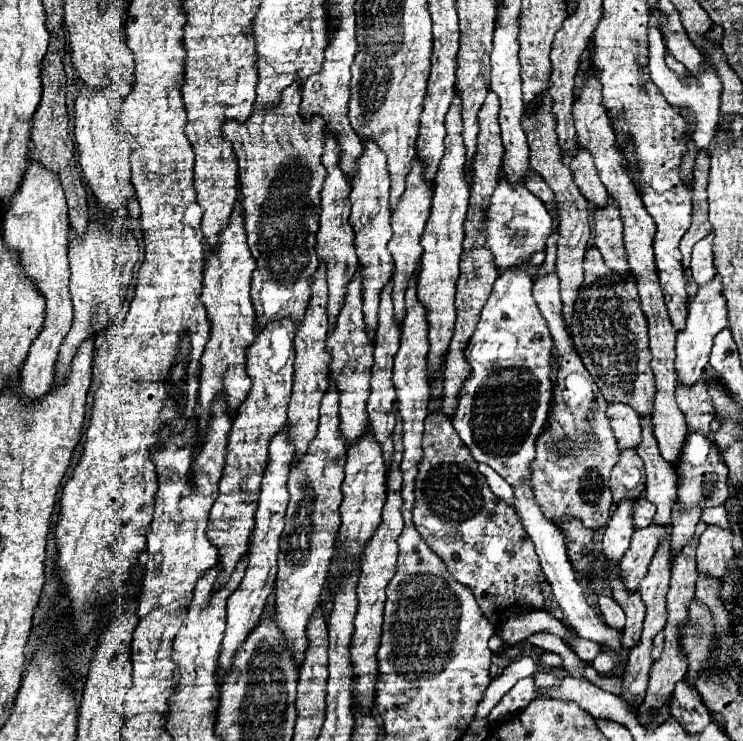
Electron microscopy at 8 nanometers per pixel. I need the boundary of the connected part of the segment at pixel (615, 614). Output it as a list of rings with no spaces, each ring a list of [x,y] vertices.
[[[599,596],[599,608],[601,608],[601,614],[605,620],[623,620],[623,612],[621,612],[621,606],[609,598],[609,596]]]

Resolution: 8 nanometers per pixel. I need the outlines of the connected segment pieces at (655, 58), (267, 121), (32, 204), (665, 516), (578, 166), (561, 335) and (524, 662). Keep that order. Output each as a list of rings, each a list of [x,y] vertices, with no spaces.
[[[649,26],[649,74],[651,80],[655,82],[655,86],[663,92],[663,96],[667,98],[669,104],[685,104],[687,108],[691,108],[697,116],[697,124],[695,124],[695,142],[709,142],[711,136],[715,134],[715,122],[719,122],[719,78],[717,74],[711,70],[711,66],[707,66],[707,62],[703,64],[703,72],[699,74],[699,78],[689,76],[687,82],[681,82],[679,76],[675,76],[663,60],[665,54],[665,46],[661,40],[661,32],[653,26]]]
[[[293,82],[281,92],[277,106],[255,108],[243,124],[237,120],[223,122],[223,138],[233,144],[239,162],[247,242],[257,262],[251,282],[257,324],[267,324],[281,316],[291,316],[299,324],[307,298],[311,298],[307,278],[319,266],[315,234],[319,230],[319,194],[327,176],[321,164],[325,120],[323,116],[305,118],[301,114],[299,90],[299,82]]]
[[[29,158],[23,182],[19,184],[19,190],[11,196],[3,220],[3,240],[11,246],[11,250],[21,252],[27,276],[37,284],[37,288],[45,294],[47,300],[45,322],[41,326],[39,336],[33,340],[27,360],[21,368],[21,388],[27,400],[35,400],[51,388],[59,346],[67,330],[71,328],[73,304],[69,296],[67,232],[69,232],[67,202],[59,178],[51,170],[43,168],[43,164],[33,162],[33,158]]]
[[[649,414],[641,418],[641,426],[643,426],[643,440],[637,448],[637,454],[645,462],[645,474],[647,474],[645,498],[657,506],[653,522],[669,526],[671,502],[675,500],[675,482],[677,482],[675,468],[667,460],[663,460],[657,450],[657,442],[653,436],[653,422]]]
[[[579,146],[579,152],[571,160],[569,168],[573,170],[575,184],[579,186],[581,194],[591,200],[593,206],[603,206],[603,202],[607,202],[607,188],[603,186],[599,172],[595,170],[593,154],[587,148]]]
[[[557,274],[539,276],[533,284],[533,298],[551,330],[559,370],[553,390],[553,410],[549,412],[545,428],[535,444],[537,454],[529,468],[529,484],[533,488],[533,498],[541,506],[545,518],[555,522],[559,518],[571,516],[585,528],[597,532],[607,524],[609,518],[613,504],[609,492],[609,474],[615,466],[615,460],[619,458],[619,448],[605,414],[607,400],[603,398],[589,370],[583,366],[573,340],[567,334],[567,324],[561,314],[563,302],[559,296]]]
[[[521,656],[511,660],[503,672],[499,676],[493,678],[493,682],[489,684],[489,688],[485,690],[483,700],[477,706],[477,718],[489,718],[491,710],[495,708],[495,704],[501,700],[501,696],[521,678],[525,676],[533,676],[539,670],[539,660],[535,656]]]

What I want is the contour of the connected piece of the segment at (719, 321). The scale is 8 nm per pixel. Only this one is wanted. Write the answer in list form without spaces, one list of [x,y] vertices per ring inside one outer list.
[[[715,276],[715,282],[711,282],[711,286],[699,286],[699,294],[695,296],[693,302],[689,302],[687,324],[677,334],[675,372],[677,372],[677,378],[683,384],[697,382],[703,376],[703,370],[709,364],[713,338],[725,326],[727,326],[727,306],[725,306],[725,298],[723,298],[723,288],[721,288],[721,282],[719,282],[719,276]]]

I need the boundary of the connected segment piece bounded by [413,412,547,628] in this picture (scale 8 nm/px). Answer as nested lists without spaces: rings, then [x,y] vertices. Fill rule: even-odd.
[[[433,412],[425,418],[423,460],[419,462],[419,472],[415,478],[413,524],[427,546],[445,562],[451,578],[473,590],[479,608],[495,628],[503,626],[509,618],[543,610],[543,584],[547,584],[547,578],[535,554],[533,540],[519,522],[517,512],[491,492],[487,480],[477,470],[475,458],[471,458],[471,452],[463,446],[459,434],[455,434],[451,420],[441,412]]]

